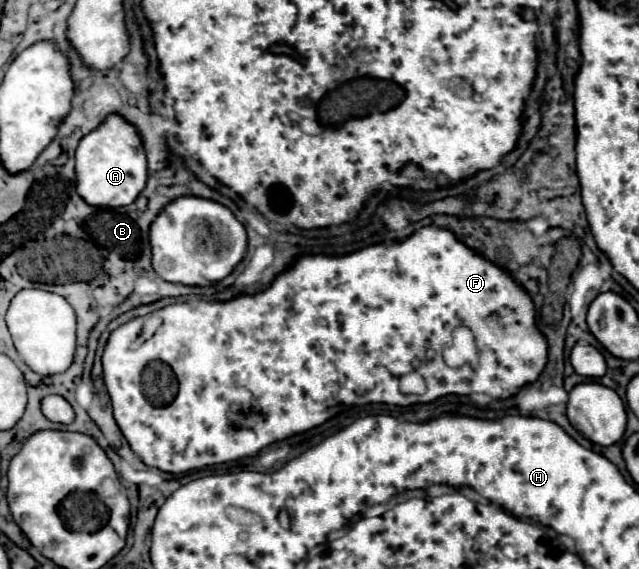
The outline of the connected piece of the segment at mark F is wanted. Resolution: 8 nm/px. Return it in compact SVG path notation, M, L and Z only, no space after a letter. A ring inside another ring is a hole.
M423 226L403 240L387 240L387 242L371 244L371 246L365 246L365 248L355 250L345 256L301 254L283 272L277 274L277 278L271 282L269 288L265 288L261 292L239 294L237 298L227 300L227 302L201 302L197 306L191 306L187 302L177 302L177 304L169 304L145 318L133 318L111 332L111 336L105 344L105 352L101 356L103 380L105 380L107 392L111 396L115 422L119 424L131 450L147 466L159 468L161 472L169 472L169 474L183 474L189 470L199 470L209 464L221 464L221 462L255 456L261 448L265 448L273 442L285 440L289 436L307 432L307 430L323 424L325 420L329 420L329 408L333 408L335 404L363 406L363 404L371 404L371 402L381 402L381 404L393 404L393 406L411 406L411 404L427 404L427 402L433 402L447 394L465 396L471 392L483 392L491 398L503 400L503 398L515 396L523 386L535 382L539 378L539 374L545 370L547 360L549 360L547 338L537 328L535 306L533 306L531 294L511 274L505 274L505 270L501 270L501 266L493 264L483 254L469 250L469 246L461 246L461 242L457 242L457 238L453 238L453 234L449 234L449 230L439 228L439 226ZM145 318L161 318L161 324L151 338L147 338L145 342L139 344L139 328L145 328ZM459 324L471 324L471 332L475 336L475 344L479 350L477 370L473 370L469 364L465 364L461 368L449 368L441 358L441 350L445 346L451 346L453 326L459 326ZM427 346L437 350L435 358L429 362L425 360ZM413 370L419 372L427 382L427 392L423 396L399 392L399 378ZM251 412L259 412L263 418L257 418L257 422L253 422L255 418L249 418Z

